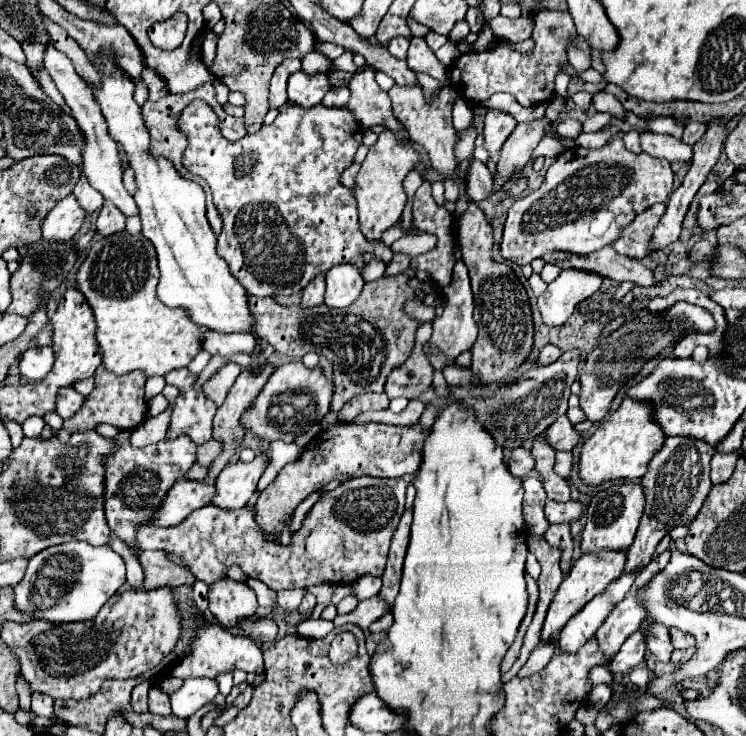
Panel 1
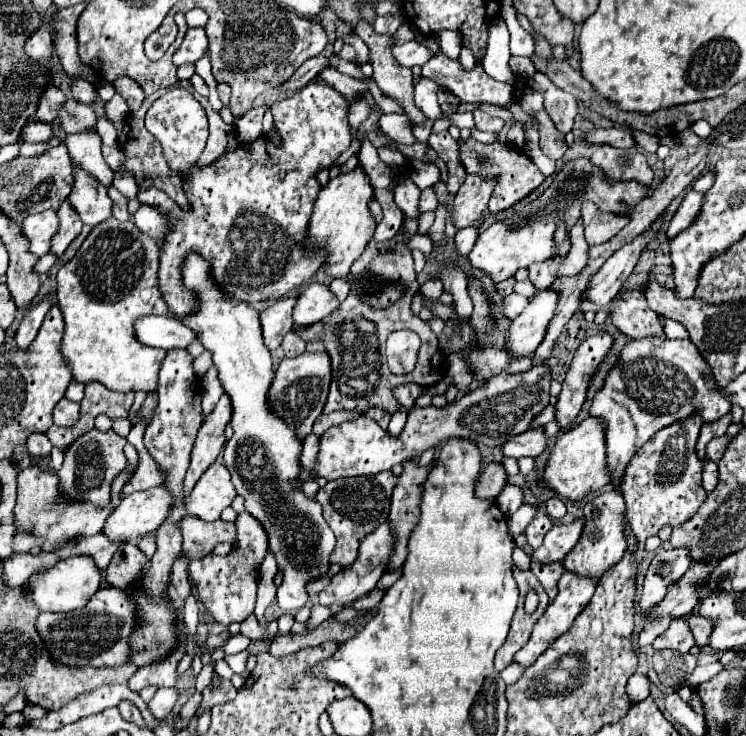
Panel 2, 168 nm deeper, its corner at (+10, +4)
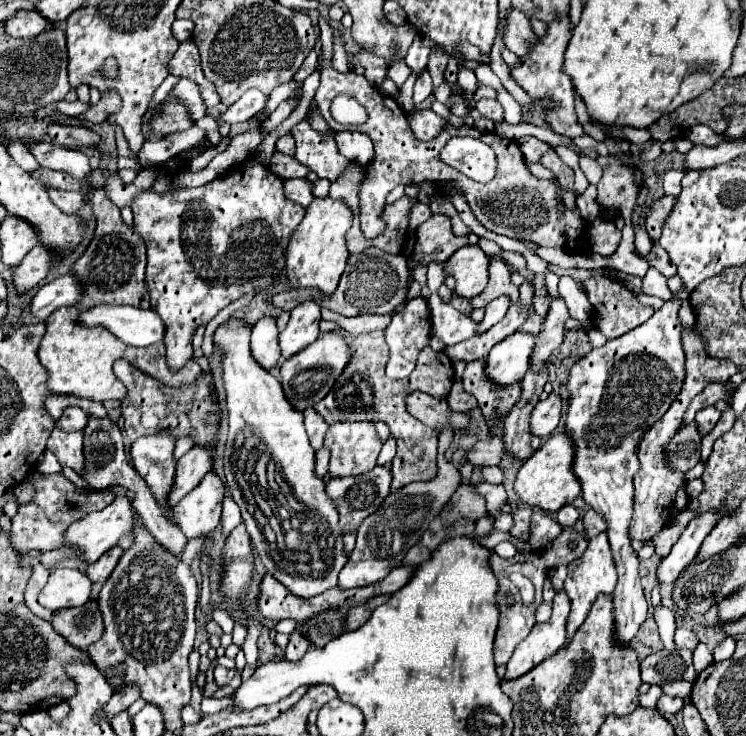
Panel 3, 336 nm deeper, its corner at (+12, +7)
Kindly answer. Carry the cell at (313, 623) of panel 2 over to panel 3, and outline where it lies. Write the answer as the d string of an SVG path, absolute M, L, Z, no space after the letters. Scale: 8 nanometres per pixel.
M298 627L298 629L290 635L290 641L288 641L288 645L286 645L284 655L286 655L286 659L290 659L290 661L298 661L298 659L308 651L308 647L310 647L308 637L306 637L306 633L302 631L302 627Z

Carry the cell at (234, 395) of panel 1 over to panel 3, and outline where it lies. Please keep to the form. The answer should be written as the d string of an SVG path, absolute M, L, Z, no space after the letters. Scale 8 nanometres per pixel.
M194 445L176 465L176 487L172 489L172 503L178 503L186 493L190 493L202 477L212 469L212 455L208 447Z

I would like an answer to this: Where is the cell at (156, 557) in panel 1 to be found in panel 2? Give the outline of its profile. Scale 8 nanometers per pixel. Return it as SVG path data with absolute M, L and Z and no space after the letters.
M132 542L122 546L118 554L114 554L110 566L106 568L106 582L114 588L126 588L134 578L142 574L142 570L148 566L148 558L140 552L140 548Z

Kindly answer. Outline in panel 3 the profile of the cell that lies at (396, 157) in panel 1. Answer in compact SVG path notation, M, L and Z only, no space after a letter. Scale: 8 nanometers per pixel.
M330 195L314 197L302 223L292 233L286 251L286 275L290 287L316 287L324 293L332 293L338 287L340 275L344 273L348 259L346 233L352 227L354 213L342 199L332 199Z

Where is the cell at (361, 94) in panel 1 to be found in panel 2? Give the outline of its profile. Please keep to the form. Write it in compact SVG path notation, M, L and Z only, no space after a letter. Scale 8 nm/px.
M416 162L418 168L414 168L414 176L412 182L420 188L420 190L426 190L426 188L432 188L438 180L440 180L440 170L436 164L428 164L428 162Z

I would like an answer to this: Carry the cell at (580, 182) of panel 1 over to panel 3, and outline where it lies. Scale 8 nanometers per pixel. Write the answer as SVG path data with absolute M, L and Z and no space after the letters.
M478 245L460 247L446 263L446 273L456 279L456 293L476 297L488 285L490 257Z

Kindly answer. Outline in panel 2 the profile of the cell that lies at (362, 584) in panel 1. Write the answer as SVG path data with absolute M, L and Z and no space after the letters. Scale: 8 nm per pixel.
M386 520L378 530L372 530L364 540L358 550L358 558L342 568L336 576L330 578L330 584L320 592L320 604L330 606L330 604L350 604L362 596L366 596L370 590L376 588L380 576L386 572L386 562L390 562L390 550L394 550L394 542L390 542L390 522Z

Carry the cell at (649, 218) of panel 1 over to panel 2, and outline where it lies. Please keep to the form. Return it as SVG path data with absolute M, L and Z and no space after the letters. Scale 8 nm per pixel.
M582 202L582 218L588 244L604 244L628 224L628 216L602 214L594 202Z

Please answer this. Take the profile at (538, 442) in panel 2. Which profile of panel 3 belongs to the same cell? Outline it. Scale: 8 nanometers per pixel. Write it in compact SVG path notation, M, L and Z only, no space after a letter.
M492 435L492 437L486 439L486 441L478 441L478 443L466 453L466 459L468 459L472 465L484 467L484 465L500 465L502 457L506 457L506 455L508 455L508 449L506 449L504 437L502 437L502 435Z

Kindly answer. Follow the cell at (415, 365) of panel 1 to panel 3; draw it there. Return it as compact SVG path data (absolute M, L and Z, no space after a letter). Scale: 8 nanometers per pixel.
M412 391L406 399L406 407L408 407L410 415L424 421L428 427L440 427L442 429L448 421L452 421L452 425L456 429L466 427L466 417L462 413L450 411L446 401L432 399L428 393Z

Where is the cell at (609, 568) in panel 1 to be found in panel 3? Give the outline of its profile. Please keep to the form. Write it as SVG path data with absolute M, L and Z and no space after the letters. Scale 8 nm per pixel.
M556 591L554 595L554 611L546 623L536 623L530 635L516 647L514 655L508 661L508 669L504 679L516 679L544 661L548 655L554 655L566 643L566 623L572 603L566 591Z

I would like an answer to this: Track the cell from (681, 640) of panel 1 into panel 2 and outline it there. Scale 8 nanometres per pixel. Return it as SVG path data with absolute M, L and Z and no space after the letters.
M688 616L686 618L692 634L694 634L694 640L698 646L706 646L708 644L708 638L710 638L710 630L714 628L714 622L710 622L710 618L702 618L702 616Z

